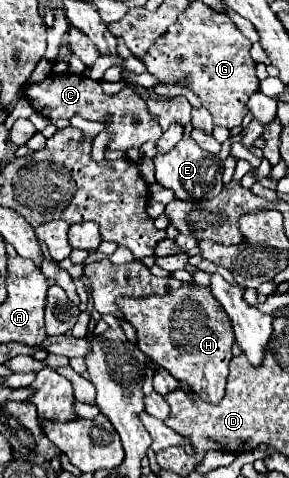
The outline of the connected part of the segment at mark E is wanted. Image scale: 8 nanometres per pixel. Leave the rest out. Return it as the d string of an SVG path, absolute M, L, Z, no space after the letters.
M183 136L181 142L177 142L175 148L171 148L171 152L157 154L153 158L153 162L155 162L155 178L157 178L157 182L161 186L165 186L165 188L171 188L179 200L197 202L197 200L203 200L203 198L213 198L223 188L223 180L221 180L223 162L219 160L219 156L205 152L189 136Z

